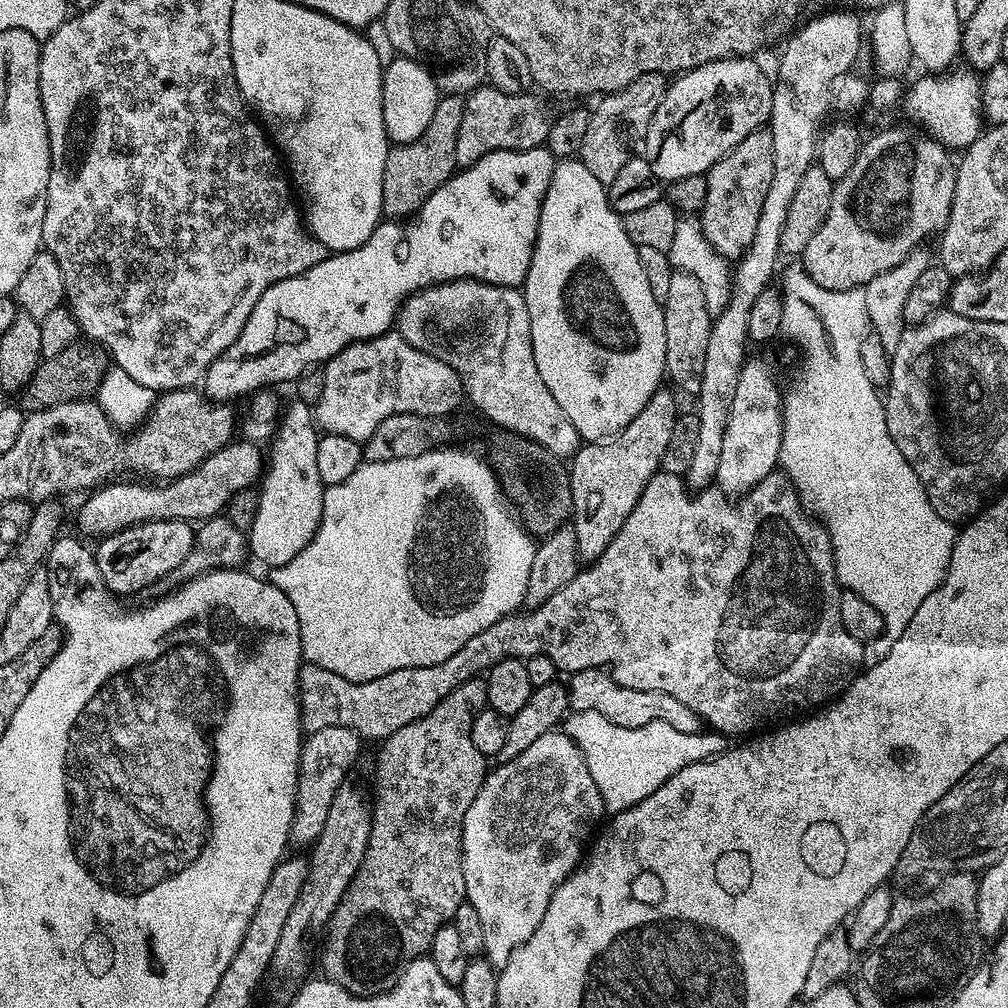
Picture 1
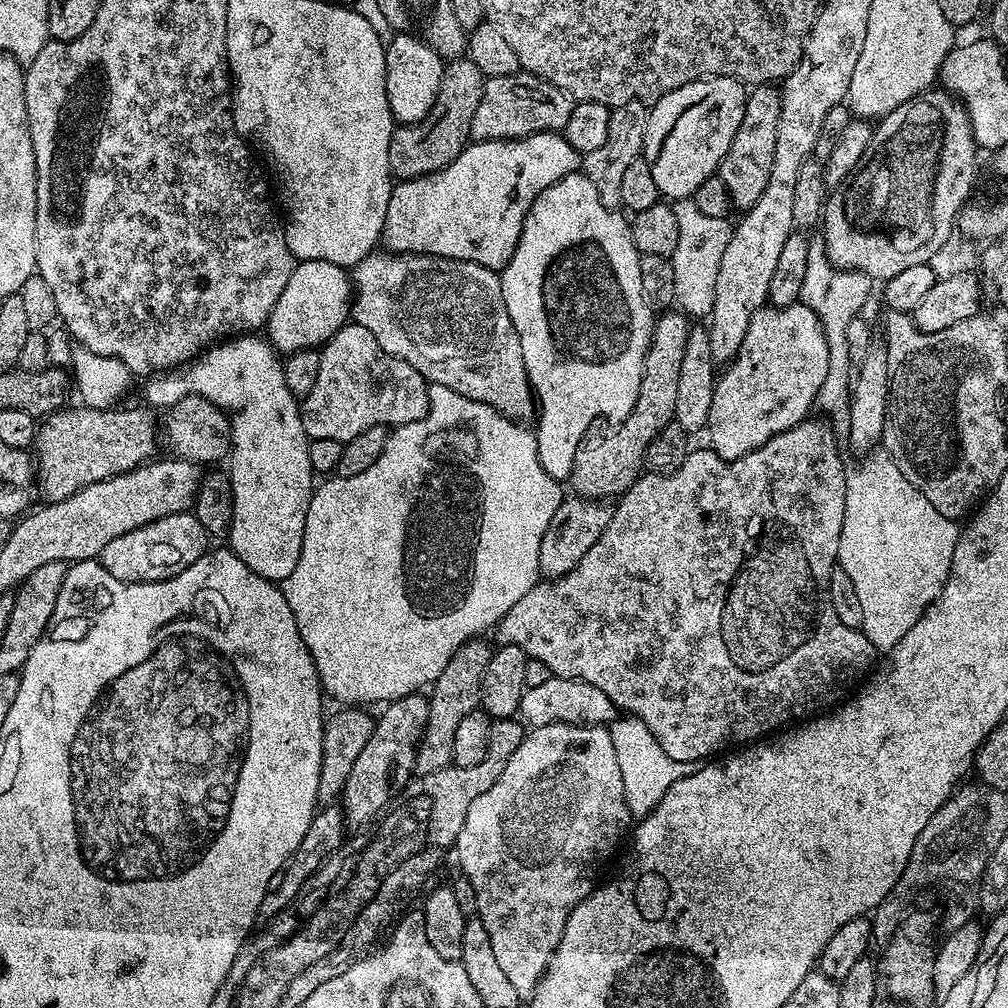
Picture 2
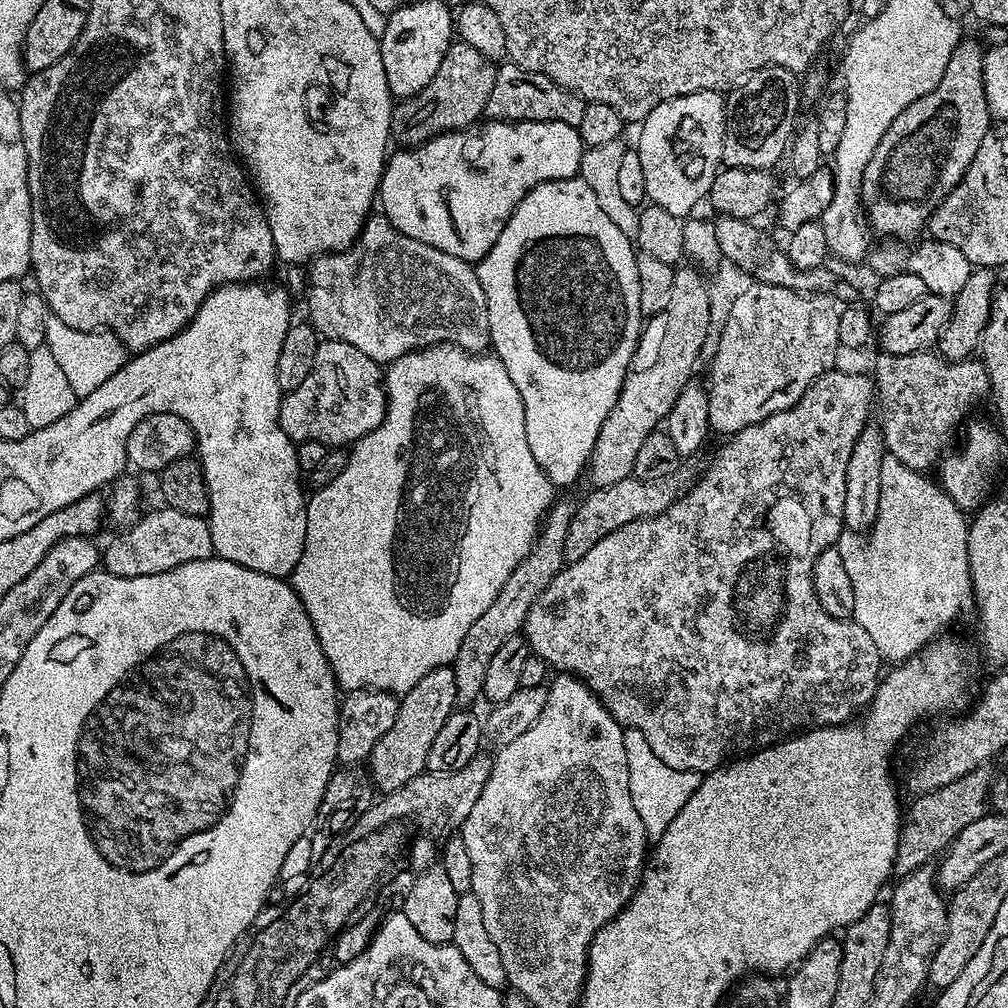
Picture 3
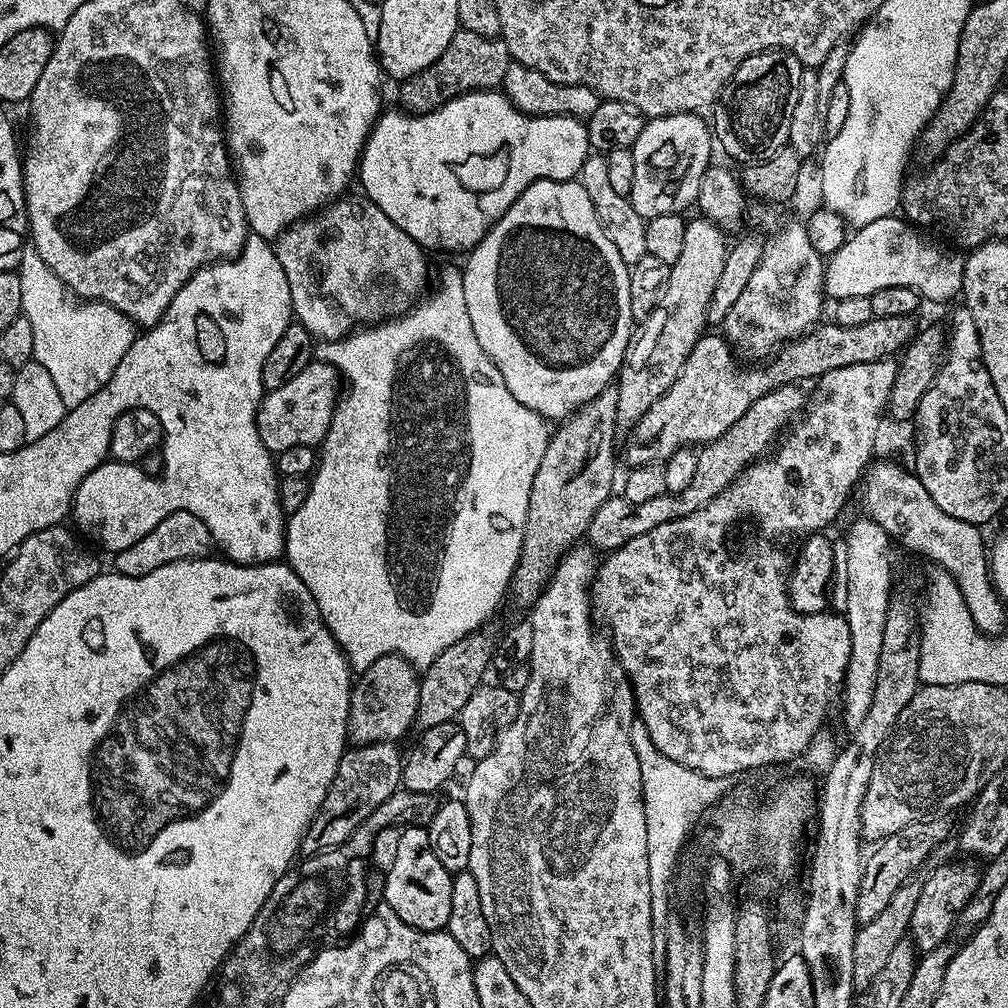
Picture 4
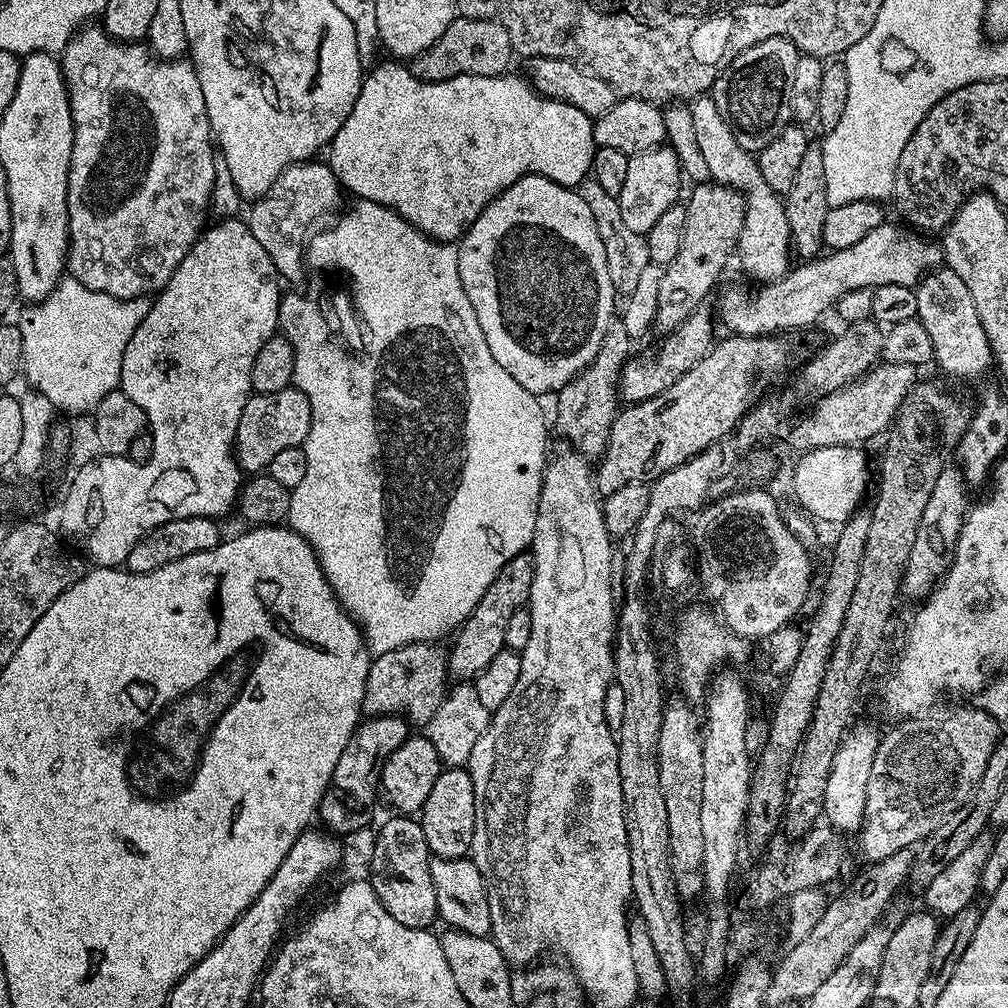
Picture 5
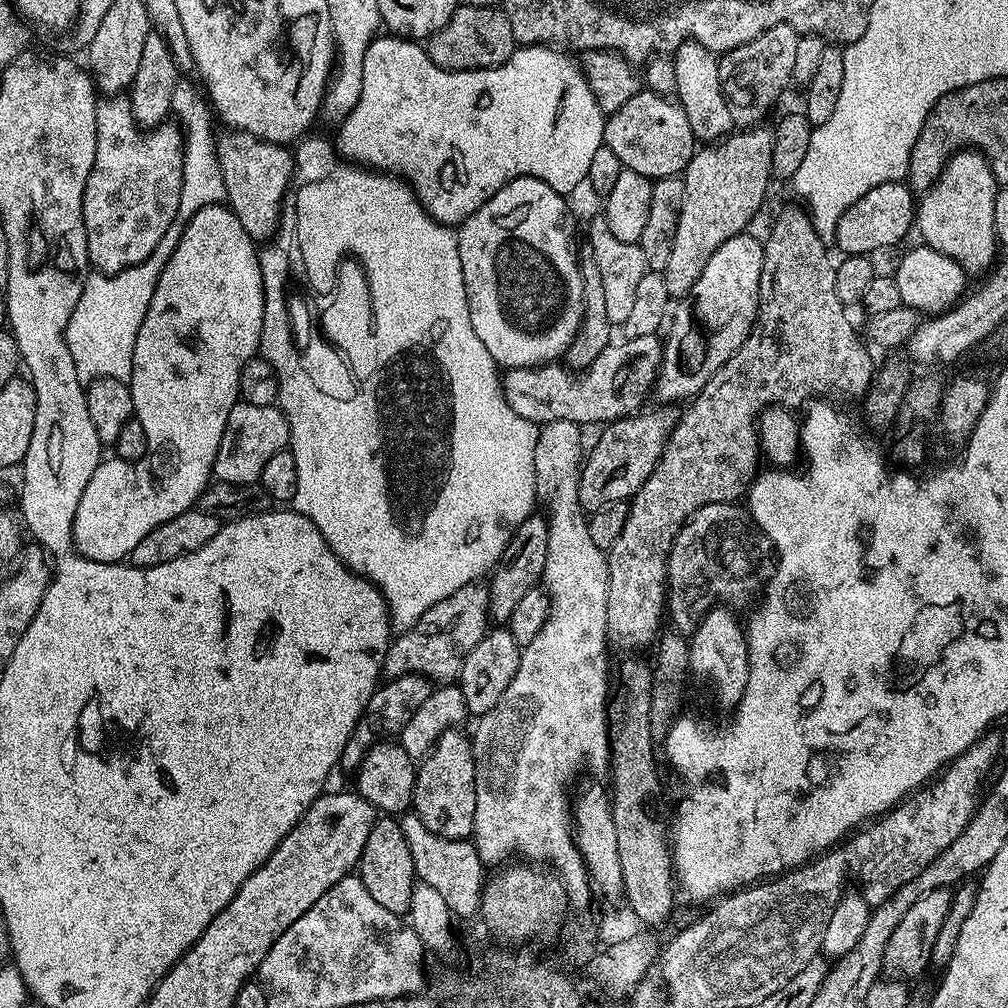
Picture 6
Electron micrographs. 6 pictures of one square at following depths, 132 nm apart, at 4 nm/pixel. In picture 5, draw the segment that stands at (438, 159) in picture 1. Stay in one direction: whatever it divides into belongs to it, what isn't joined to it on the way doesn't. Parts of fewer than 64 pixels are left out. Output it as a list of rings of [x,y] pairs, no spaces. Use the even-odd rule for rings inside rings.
[[[457,15],[455,20],[446,26],[442,38],[434,42],[434,46],[426,46],[422,54],[411,57],[406,67],[414,78],[424,84],[442,82],[459,76],[503,76],[509,71],[514,53],[510,34],[499,19],[483,20],[482,18],[466,18]]]

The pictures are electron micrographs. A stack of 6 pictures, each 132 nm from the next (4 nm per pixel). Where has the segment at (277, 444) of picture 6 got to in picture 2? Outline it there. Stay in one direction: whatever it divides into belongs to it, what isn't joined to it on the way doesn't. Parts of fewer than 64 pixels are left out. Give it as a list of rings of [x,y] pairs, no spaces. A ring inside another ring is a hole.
[[[353,323],[337,330],[333,336],[319,349],[321,362],[318,367],[318,378],[315,379],[314,388],[307,394],[300,404],[300,417],[302,426],[306,430],[309,440],[318,438],[334,438],[347,442],[358,438],[370,426],[399,426],[422,419],[428,413],[427,380],[410,362],[402,362],[402,358],[386,354],[374,334],[366,330],[366,326]]]

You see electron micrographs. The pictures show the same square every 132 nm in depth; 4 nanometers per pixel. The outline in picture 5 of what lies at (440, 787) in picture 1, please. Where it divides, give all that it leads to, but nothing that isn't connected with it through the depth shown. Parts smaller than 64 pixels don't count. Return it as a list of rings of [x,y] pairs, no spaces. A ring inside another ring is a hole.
[[[613,322],[606,338],[602,338],[598,354],[594,354],[592,361],[555,397],[556,424],[561,434],[572,443],[569,445],[585,458],[599,458],[606,450],[610,430],[622,404],[620,375],[630,359],[632,346],[634,340],[628,336],[626,326],[621,322]]]

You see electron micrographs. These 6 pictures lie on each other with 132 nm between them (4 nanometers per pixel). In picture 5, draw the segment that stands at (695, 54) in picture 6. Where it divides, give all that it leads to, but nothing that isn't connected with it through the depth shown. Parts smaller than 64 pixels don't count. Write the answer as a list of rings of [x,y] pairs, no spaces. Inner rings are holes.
[[[703,94],[691,101],[690,114],[694,117],[694,131],[698,141],[698,150],[706,158],[706,166],[710,169],[710,177],[715,183],[735,188],[744,195],[746,218],[742,222],[742,234],[736,243],[736,252],[740,264],[757,282],[780,280],[790,269],[788,255],[794,252],[790,222],[786,218],[783,199],[762,178],[760,161],[751,152],[738,146],[738,138],[734,138],[734,130],[718,114],[718,106],[711,95]]]

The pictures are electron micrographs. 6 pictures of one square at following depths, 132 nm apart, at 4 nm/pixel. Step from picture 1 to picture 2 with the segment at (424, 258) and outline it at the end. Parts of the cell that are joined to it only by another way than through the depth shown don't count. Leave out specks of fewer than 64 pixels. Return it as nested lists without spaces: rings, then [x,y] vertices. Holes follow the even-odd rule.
[[[536,132],[533,136],[527,136],[521,140],[478,140],[469,143],[468,147],[462,150],[462,154],[458,154],[458,158],[454,158],[454,162],[450,162],[450,166],[446,166],[429,176],[399,181],[393,187],[390,194],[390,206],[386,206],[386,222],[382,237],[383,247],[389,252],[419,252],[421,256],[442,256],[446,260],[465,260],[466,262],[474,262],[483,268],[502,270],[508,265],[514,250],[518,246],[518,238],[524,229],[524,219],[534,202],[534,198],[538,198],[538,194],[542,194],[542,190],[546,190],[554,182],[558,182],[562,178],[566,178],[571,172],[577,171],[581,164],[581,153],[576,152],[574,146],[570,146],[570,142],[566,142],[564,135],[559,132]],[[299,261],[294,274],[290,274],[290,282],[279,289],[280,297],[273,304],[271,301],[266,316],[268,343],[280,354],[319,349],[337,330],[349,323],[353,291],[345,269],[330,262]]]

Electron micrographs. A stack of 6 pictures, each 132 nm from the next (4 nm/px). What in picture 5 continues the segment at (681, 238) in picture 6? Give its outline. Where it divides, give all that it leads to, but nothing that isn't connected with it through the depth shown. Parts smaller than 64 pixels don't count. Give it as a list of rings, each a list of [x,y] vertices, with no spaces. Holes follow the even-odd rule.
[[[700,182],[689,194],[684,209],[686,210],[686,226],[682,230],[682,247],[678,250],[678,255],[674,257],[674,262],[663,265],[664,273],[662,282],[659,283],[657,314],[655,327],[661,328],[661,333],[667,334],[675,331],[680,324],[687,321],[691,312],[705,303],[709,299],[712,287],[720,280],[720,275],[724,272],[724,267],[728,264],[728,259],[733,259],[736,252],[736,243],[742,234],[742,222],[746,218],[746,206],[744,205],[744,195],[737,192],[735,188],[728,188],[725,184],[715,182]]]

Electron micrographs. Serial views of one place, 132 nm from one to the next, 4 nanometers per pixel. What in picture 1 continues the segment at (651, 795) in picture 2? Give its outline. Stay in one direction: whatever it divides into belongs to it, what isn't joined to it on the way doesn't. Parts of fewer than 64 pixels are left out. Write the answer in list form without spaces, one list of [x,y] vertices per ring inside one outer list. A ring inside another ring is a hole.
[[[594,710],[573,711],[567,717],[566,731],[572,737],[572,741],[582,750],[586,764],[590,766],[590,774],[593,775],[594,782],[604,799],[605,809],[612,814],[642,802],[642,798],[650,798],[650,794],[654,794],[654,790],[658,790],[658,786],[662,786],[662,782],[666,782],[674,774],[678,774],[678,770],[682,770],[694,762],[710,760],[713,756],[728,751],[730,747],[729,737],[715,730],[682,733],[674,730],[674,726],[670,726],[666,722],[650,722],[646,726],[627,728],[610,722],[610,718],[606,718]]]

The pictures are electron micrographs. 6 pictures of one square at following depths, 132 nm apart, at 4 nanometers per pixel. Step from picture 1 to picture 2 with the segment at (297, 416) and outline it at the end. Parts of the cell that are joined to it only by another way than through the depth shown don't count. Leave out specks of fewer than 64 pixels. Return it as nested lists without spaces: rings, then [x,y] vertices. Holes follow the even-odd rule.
[[[244,335],[213,343],[183,370],[151,377],[145,383],[143,403],[164,410],[182,397],[195,394],[234,414],[230,420],[233,520],[226,544],[254,574],[282,582],[298,566],[306,510],[314,491],[309,439],[302,426],[298,399],[286,386],[281,357],[267,339]]]

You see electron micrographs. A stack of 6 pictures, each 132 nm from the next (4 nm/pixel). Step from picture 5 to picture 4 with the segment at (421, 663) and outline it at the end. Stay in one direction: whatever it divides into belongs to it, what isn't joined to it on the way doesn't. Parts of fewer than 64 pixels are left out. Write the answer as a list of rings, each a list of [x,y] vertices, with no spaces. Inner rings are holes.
[[[383,656],[378,658],[370,667],[363,669],[355,677],[352,693],[350,694],[350,710],[348,711],[348,738],[353,745],[357,744],[373,744],[374,742],[400,742],[400,739],[407,734],[408,731],[413,731],[416,715],[418,714],[418,698],[420,697],[420,676],[417,669],[408,660],[403,660],[400,656]]]

